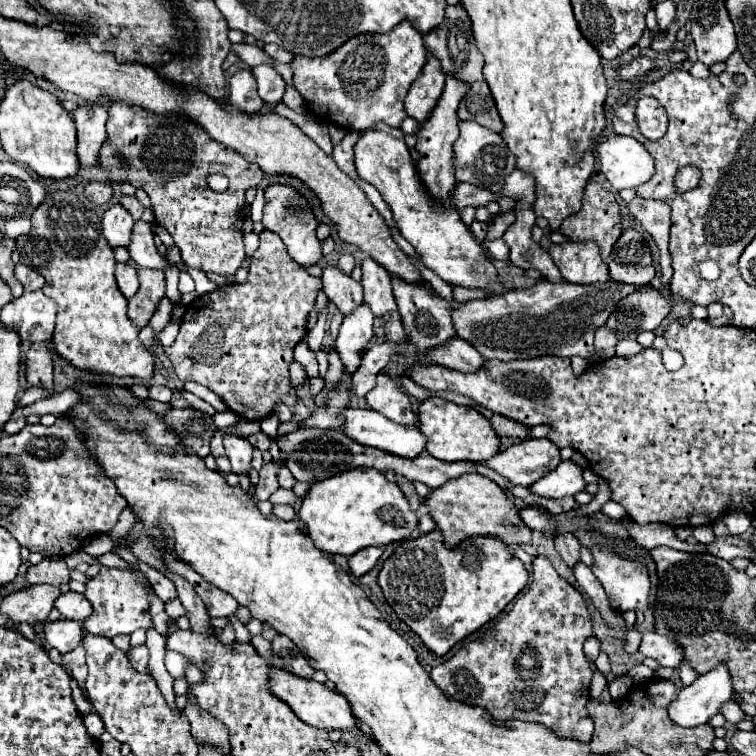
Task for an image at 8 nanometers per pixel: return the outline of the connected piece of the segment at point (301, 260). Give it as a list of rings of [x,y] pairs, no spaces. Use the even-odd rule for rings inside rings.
[[[274,184],[274,186],[266,188],[264,196],[266,196],[264,218],[262,218],[264,228],[282,238],[282,242],[286,244],[288,254],[292,256],[294,262],[298,262],[304,268],[314,266],[322,258],[322,248],[320,248],[320,240],[316,238],[318,222],[312,214],[312,208],[306,202],[306,198],[302,194],[298,194],[294,188],[280,186],[280,184]]]

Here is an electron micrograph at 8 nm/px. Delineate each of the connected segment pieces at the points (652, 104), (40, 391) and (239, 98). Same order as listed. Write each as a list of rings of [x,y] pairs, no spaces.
[[[646,96],[640,98],[640,102],[636,106],[636,122],[638,122],[640,132],[648,140],[660,140],[668,128],[666,110],[658,104],[658,100],[646,98]]]
[[[34,386],[34,388],[28,388],[24,394],[22,394],[22,398],[18,400],[18,406],[20,408],[24,408],[24,406],[30,406],[30,404],[34,404],[36,400],[42,400],[42,398],[48,398],[50,394],[42,388],[42,386]]]
[[[238,70],[230,80],[230,96],[228,102],[232,108],[246,112],[246,114],[258,114],[264,108],[262,98],[256,92],[256,80],[252,78],[250,70]]]

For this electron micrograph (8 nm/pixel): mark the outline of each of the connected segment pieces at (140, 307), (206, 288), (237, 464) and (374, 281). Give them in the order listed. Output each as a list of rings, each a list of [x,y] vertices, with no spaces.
[[[144,268],[138,270],[138,278],[140,290],[136,296],[128,300],[128,318],[138,328],[144,328],[150,322],[152,314],[156,312],[156,306],[164,298],[166,280],[164,274],[160,274],[160,270],[144,270]]]
[[[188,269],[190,276],[195,283],[195,291],[200,295],[205,295],[207,293],[213,292],[218,288],[214,282],[210,281],[205,272],[199,269]]]
[[[226,436],[224,438],[224,448],[226,448],[226,454],[232,462],[232,472],[240,476],[240,486],[242,490],[248,490],[250,488],[250,478],[248,478],[248,472],[252,468],[252,446],[248,440],[240,438],[240,436]]]
[[[364,260],[362,288],[364,304],[372,310],[374,318],[382,318],[386,312],[396,310],[396,302],[392,298],[392,280],[382,280],[382,266],[366,264]]]

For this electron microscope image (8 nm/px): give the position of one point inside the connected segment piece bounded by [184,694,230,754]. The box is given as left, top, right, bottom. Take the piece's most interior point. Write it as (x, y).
(205, 729)

